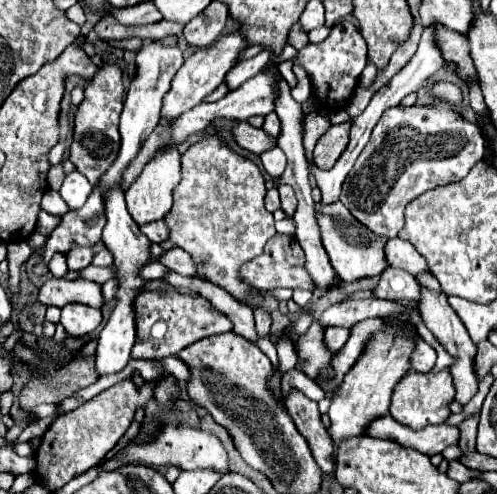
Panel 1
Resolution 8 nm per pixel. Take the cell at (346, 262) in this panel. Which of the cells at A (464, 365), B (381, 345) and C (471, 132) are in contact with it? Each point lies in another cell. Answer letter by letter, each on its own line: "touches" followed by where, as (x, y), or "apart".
A: apart
B: apart
C: touches (360, 221)

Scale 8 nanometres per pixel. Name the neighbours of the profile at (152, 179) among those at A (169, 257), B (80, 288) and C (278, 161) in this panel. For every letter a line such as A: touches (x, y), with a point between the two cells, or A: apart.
A: apart
B: apart
C: apart

